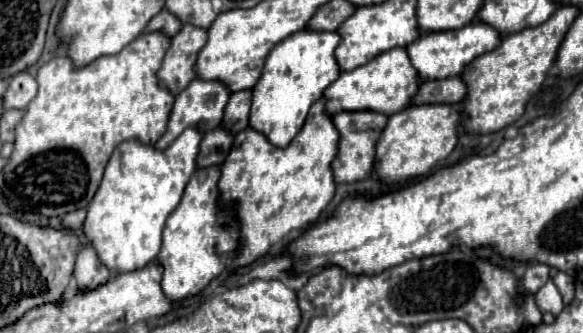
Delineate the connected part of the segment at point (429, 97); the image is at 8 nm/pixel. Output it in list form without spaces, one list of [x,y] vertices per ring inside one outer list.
[[[462,76],[454,78],[442,78],[442,80],[426,80],[424,88],[420,88],[420,96],[412,100],[412,104],[462,104],[468,94],[468,88],[462,80]]]

